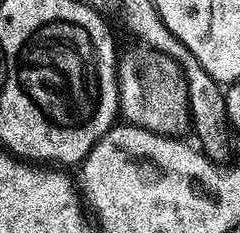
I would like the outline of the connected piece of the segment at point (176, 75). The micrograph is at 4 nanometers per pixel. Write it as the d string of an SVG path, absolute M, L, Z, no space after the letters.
M148 46L138 52L122 51L117 58L117 98L119 112L128 123L148 132L176 137L190 127L189 91L180 65L167 54Z

